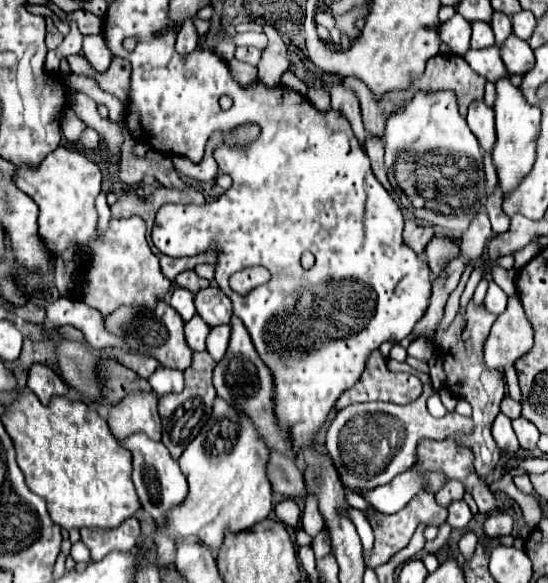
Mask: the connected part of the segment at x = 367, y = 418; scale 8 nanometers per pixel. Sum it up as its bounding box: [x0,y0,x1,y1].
[327,360,473,490]

